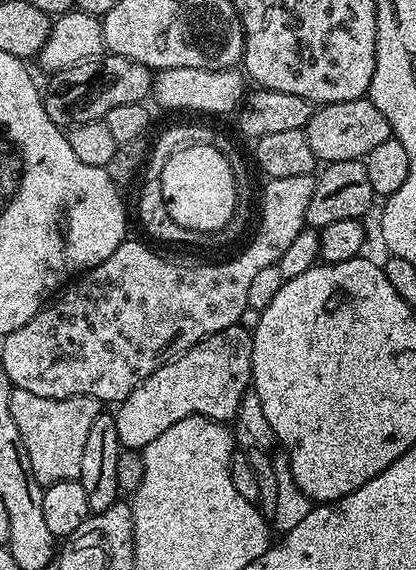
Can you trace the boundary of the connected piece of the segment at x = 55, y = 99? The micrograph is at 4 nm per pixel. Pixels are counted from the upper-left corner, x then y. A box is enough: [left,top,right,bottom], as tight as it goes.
[42,52,153,128]

